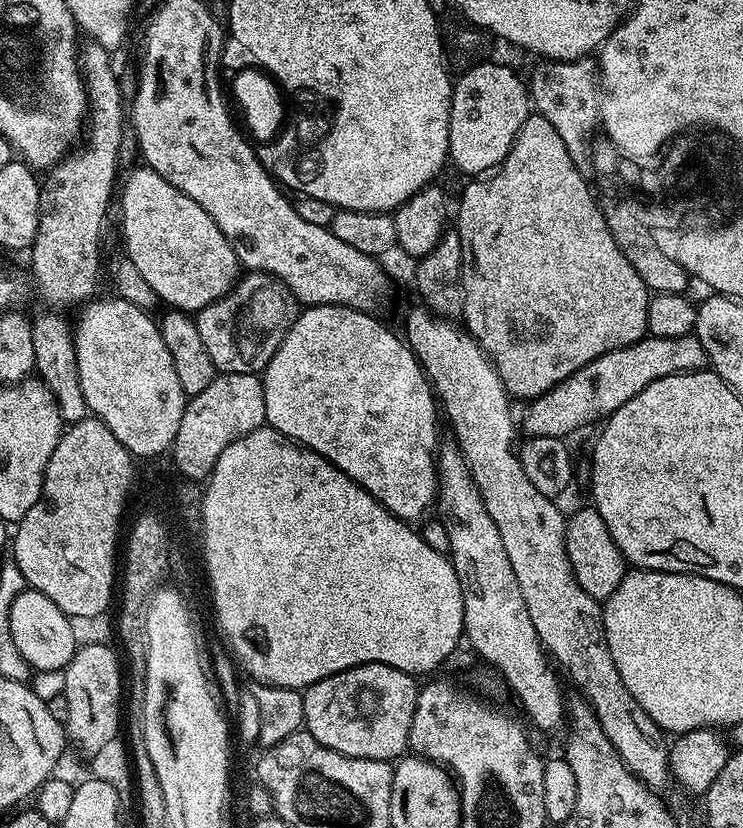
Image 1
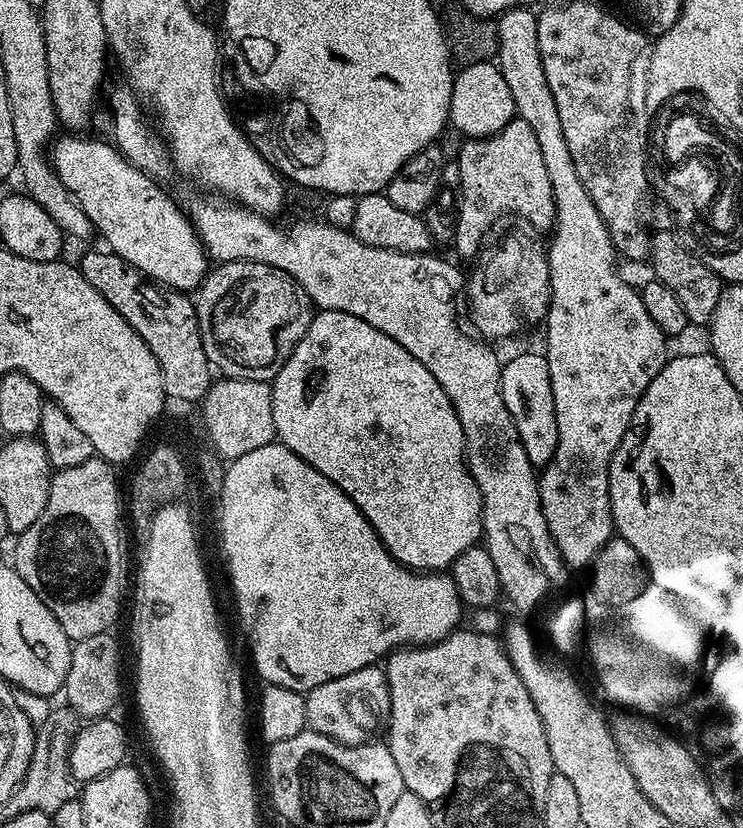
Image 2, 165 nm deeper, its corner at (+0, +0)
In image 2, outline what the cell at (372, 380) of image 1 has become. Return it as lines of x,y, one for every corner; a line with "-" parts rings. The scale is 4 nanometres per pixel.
317,311
313,315
306,334
302,334
298,346
294,346
290,358
286,358
282,370
278,370
278,374
270,383
276,440
285,444
294,454
298,454
298,458
302,458
310,466
314,466
314,470
318,470
318,474
326,474
326,478
330,478
330,482
337,484
350,498
350,502
354,502
354,506
358,506
358,510
362,510
362,514
368,519
370,526
374,526
378,538
386,546
388,553
402,566
406,566
414,572
443,573
445,570
451,569
458,554
475,548
481,543
484,535
482,494
478,490
478,482
474,482
468,469
468,462
464,458
462,422
458,422
458,414
454,410
450,398
446,398
446,390
442,390
438,378
434,378
434,374
430,374
430,370
426,370
426,366
422,366
422,362
418,362
418,358
414,358
414,354
410,354
398,342
394,342
394,338
382,334
382,330
374,330
374,326
370,326
370,322
362,322
362,318
354,318
354,314

